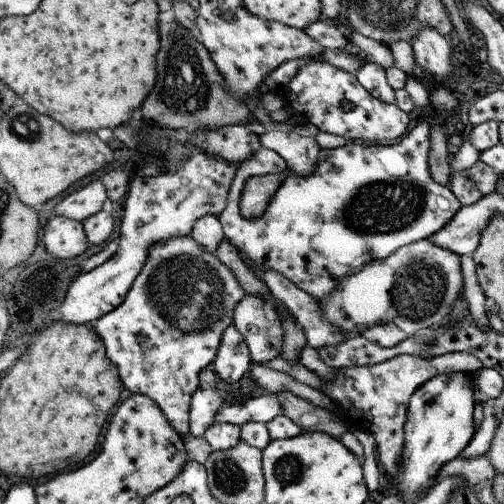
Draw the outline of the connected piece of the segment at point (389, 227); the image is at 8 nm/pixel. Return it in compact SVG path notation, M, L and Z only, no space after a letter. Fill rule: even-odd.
M408 75L404 90L410 94L418 110L418 122L401 139L389 145L362 146L346 143L342 147L322 150L318 166L310 176L298 176L290 172L290 166L275 150L262 147L252 158L236 168L237 176L230 186L228 204L220 216L225 239L242 254L246 254L256 266L276 270L290 282L305 290L314 298L322 300L336 289L339 281L356 274L370 262L386 260L402 246L418 242L442 230L460 210L461 202L448 187L440 186L430 176L428 157L430 148L430 125L428 118L434 108L431 106L427 85ZM284 174L278 190L272 196L266 212L260 218L246 220L240 214L240 196L248 178Z

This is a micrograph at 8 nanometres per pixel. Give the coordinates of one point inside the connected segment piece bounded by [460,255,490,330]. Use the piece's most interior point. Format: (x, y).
(475, 298)

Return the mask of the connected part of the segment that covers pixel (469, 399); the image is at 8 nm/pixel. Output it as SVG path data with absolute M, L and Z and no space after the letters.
M464 372L438 374L418 386L410 397L400 460L402 468L396 478L399 495L406 502L418 502L432 487L442 466L458 457L473 440L473 412L477 402L474 400L472 383L471 376Z

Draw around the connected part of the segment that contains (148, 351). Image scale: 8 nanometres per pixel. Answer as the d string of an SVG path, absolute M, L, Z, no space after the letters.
M192 236L170 238L166 244L150 246L149 258L120 306L91 326L105 343L106 356L118 368L129 394L154 399L164 411L170 426L184 436L189 433L189 412L198 390L198 374L214 362L224 330L233 324L234 310L247 292L228 266L215 254L208 254Z

